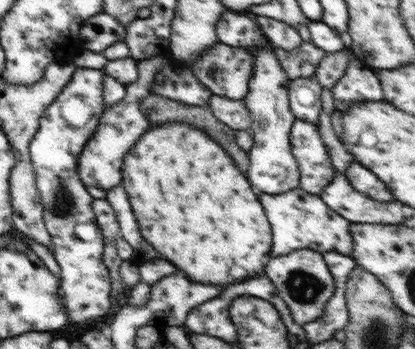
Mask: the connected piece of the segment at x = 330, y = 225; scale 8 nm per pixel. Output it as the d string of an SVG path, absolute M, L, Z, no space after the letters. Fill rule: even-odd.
M298 187L286 193L260 195L258 199L260 199L260 203L266 211L266 217L272 225L272 235L274 235L272 257L288 255L294 250L306 248L322 255L327 252L337 252L344 256L352 254L354 240L350 231L351 222L331 210L319 195L308 193Z

